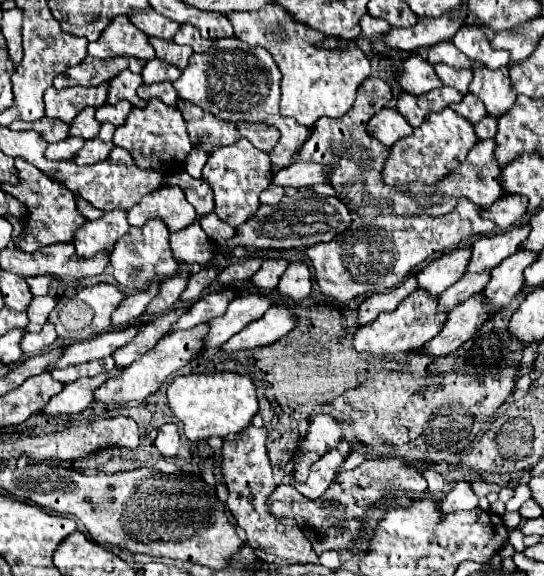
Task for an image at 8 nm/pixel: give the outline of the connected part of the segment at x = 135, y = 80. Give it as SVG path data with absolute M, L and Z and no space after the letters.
M122 71L110 81L110 93L108 103L118 103L122 99L130 101L134 107L144 107L146 101L138 95L138 87L142 85L142 77L132 71Z

